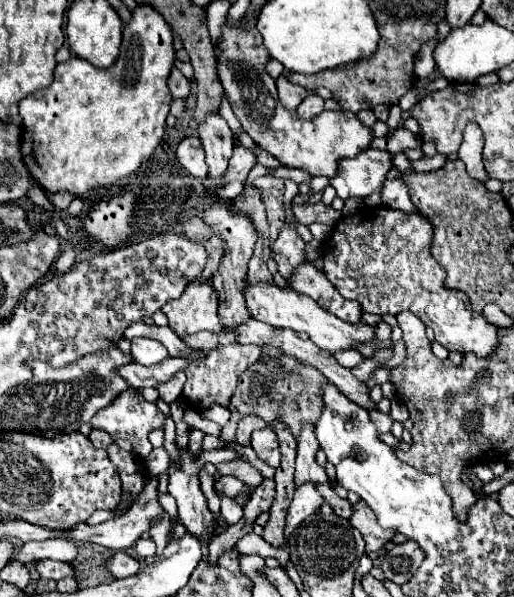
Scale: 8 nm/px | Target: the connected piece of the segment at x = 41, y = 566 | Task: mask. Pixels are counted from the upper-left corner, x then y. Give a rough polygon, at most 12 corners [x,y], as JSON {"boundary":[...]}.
{"boundary":[[39,561],[37,571],[43,579],[59,581],[71,575],[79,581],[77,571],[63,561]]}

